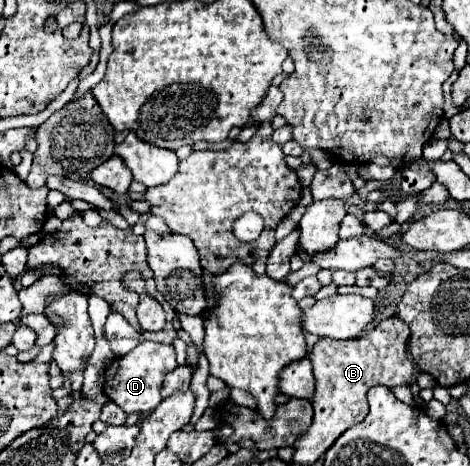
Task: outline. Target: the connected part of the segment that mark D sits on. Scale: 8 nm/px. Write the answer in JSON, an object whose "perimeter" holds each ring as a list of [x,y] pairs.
{"perimeter":[[[142,341],[138,343],[128,355],[118,357],[104,373],[106,383],[104,383],[104,393],[108,395],[110,401],[114,401],[120,409],[124,409],[126,415],[132,413],[150,413],[160,405],[160,389],[162,381],[168,371],[172,371],[177,366],[176,353],[172,345],[160,345],[152,341]]]}

